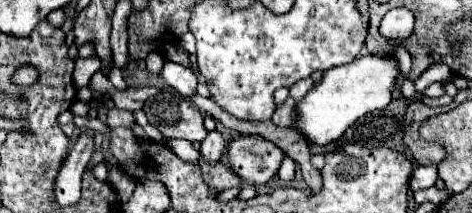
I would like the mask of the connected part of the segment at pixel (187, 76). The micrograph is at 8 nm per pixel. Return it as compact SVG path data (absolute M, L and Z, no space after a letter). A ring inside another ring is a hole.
M166 61L164 69L162 69L162 77L166 79L166 83L176 89L182 97L192 97L196 95L196 85L198 85L198 79L196 75L192 73L192 69L184 67L184 65L178 65L178 63L172 63L172 61Z

